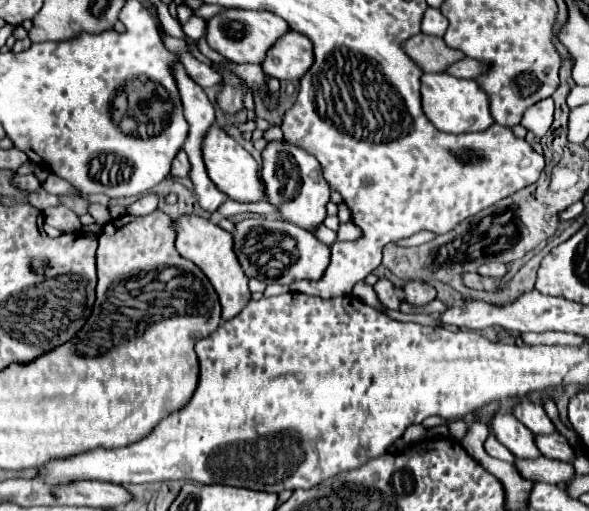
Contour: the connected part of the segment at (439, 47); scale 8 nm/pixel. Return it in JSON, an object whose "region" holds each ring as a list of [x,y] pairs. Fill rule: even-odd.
{"region":[[[424,33],[404,41],[402,49],[420,69],[424,69],[424,73],[442,73],[448,65],[464,57],[456,49],[448,49],[442,37],[430,37]]]}

